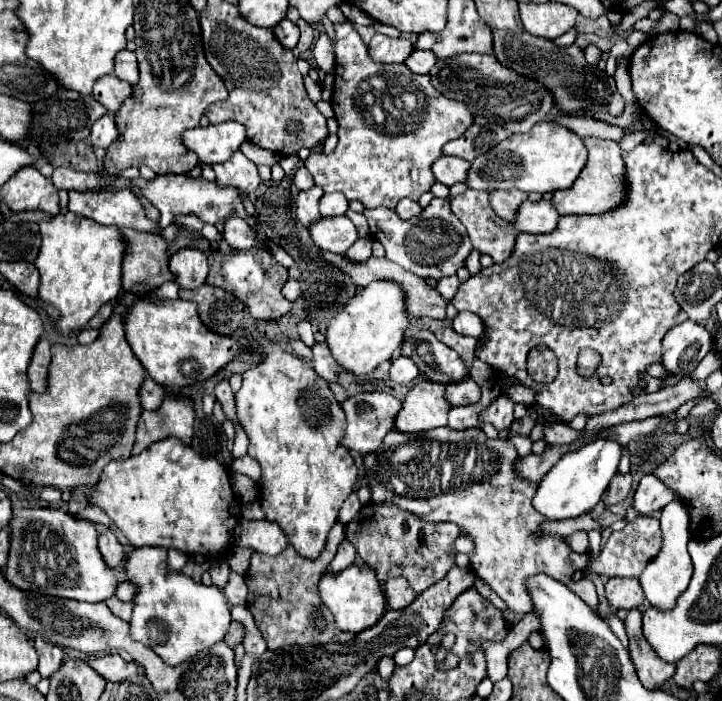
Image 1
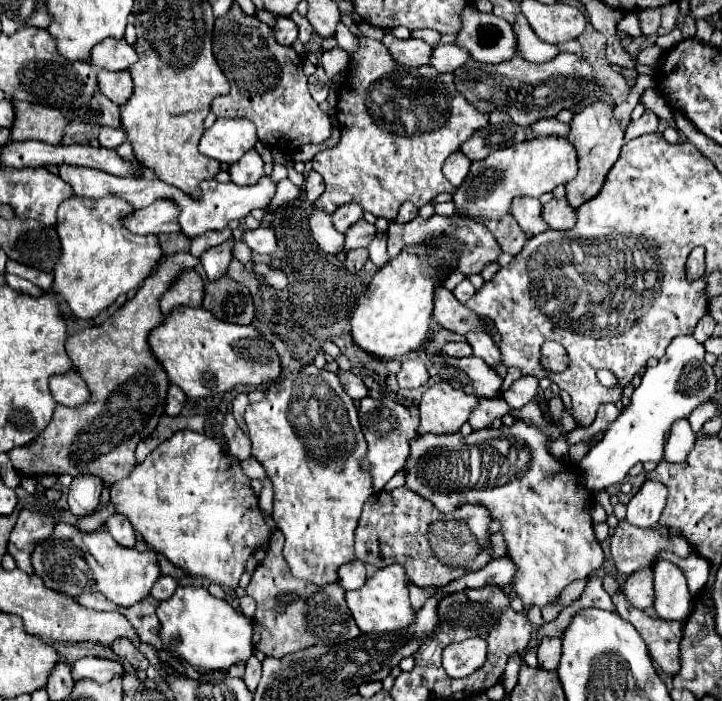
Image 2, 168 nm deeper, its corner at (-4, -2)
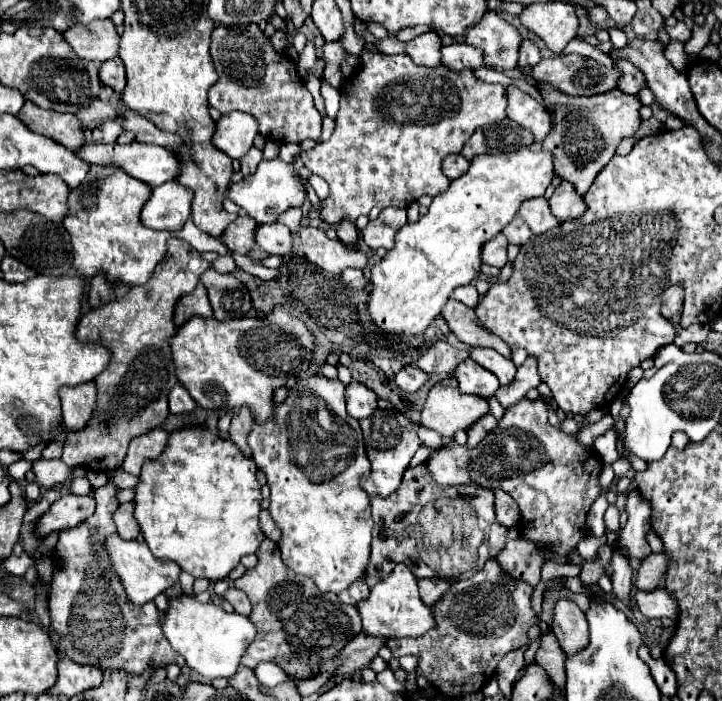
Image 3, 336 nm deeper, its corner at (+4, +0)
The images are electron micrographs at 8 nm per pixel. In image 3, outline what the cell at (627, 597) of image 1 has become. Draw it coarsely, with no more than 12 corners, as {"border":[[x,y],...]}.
{"border":[[651,552],[637,570],[637,588],[661,584],[669,568],[665,552]]}

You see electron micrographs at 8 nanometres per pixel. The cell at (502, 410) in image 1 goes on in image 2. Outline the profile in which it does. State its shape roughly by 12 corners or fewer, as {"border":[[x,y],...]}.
{"border":[[521,376],[503,394],[515,410],[537,396],[539,380]]}

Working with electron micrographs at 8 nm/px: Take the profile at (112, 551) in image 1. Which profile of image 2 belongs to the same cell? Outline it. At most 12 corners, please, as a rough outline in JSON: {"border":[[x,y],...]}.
{"border":[[119,514],[103,524],[123,548],[133,548],[135,530]]}

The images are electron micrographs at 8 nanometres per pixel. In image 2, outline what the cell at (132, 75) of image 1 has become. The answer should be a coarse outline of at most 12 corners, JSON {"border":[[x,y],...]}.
{"border":[[107,38],[93,48],[93,64],[127,70],[139,56],[123,40]]}

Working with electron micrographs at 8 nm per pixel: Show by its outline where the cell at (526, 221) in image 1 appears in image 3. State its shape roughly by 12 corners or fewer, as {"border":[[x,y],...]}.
{"border":[[567,180],[555,188],[549,206],[559,220],[579,218],[587,208]]}

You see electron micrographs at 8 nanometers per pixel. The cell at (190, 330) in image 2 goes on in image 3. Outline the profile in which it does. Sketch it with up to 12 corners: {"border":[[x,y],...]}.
{"border":[[285,306],[193,316],[171,340],[179,382],[211,410],[273,420],[273,392],[315,338]]}

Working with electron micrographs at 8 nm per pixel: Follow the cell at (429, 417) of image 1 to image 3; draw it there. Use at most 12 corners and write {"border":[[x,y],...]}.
{"border":[[455,378],[435,384],[421,426],[447,440],[489,414],[481,396],[461,394]]}

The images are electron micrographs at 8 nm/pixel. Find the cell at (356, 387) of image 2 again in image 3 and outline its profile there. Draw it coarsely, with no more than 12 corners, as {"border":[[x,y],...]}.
{"border":[[359,382],[347,386],[347,412],[355,420],[377,410],[377,394]]}

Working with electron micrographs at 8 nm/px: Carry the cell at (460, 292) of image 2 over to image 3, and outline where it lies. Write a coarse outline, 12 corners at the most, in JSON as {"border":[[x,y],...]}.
{"border":[[475,284],[457,288],[453,298],[469,308],[477,308],[479,294]]}

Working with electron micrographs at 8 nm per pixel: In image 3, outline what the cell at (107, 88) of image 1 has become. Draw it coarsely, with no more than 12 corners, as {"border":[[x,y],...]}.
{"border":[[119,56],[103,62],[99,76],[105,86],[123,92],[125,66]]}

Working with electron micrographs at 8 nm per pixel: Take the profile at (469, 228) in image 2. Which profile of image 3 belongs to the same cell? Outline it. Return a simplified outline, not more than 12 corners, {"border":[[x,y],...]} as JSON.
{"border":[[497,234],[483,248],[483,262],[503,268],[507,238]]}

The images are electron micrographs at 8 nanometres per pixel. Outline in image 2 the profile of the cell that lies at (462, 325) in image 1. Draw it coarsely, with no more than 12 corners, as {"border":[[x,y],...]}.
{"border":[[471,330],[465,340],[473,356],[489,366],[501,362],[499,348],[485,330]]}

